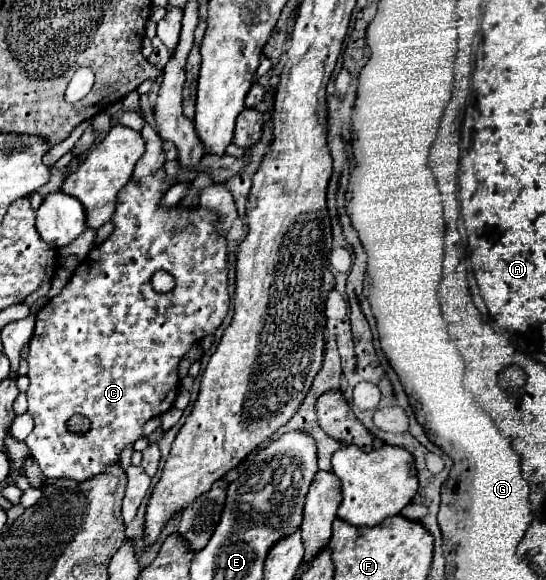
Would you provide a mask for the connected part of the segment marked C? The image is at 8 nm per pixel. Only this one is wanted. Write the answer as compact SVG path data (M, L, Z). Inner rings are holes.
M155 175L139 183L129 181L117 197L117 209L111 219L115 231L105 243L87 253L63 291L37 313L27 357L27 377L31 381L27 389L27 413L33 417L35 429L25 443L47 479L69 477L83 481L101 473L109 463L119 461L121 449L141 437L143 423L173 405L179 391L177 365L181 357L199 339L213 333L229 311L227 241L213 227L217 217L197 207L159 207L161 195L173 183L171 177L157 179ZM159 269L175 277L173 291L153 291L151 275ZM73 415L87 417L91 421L89 431L69 431L67 421Z

